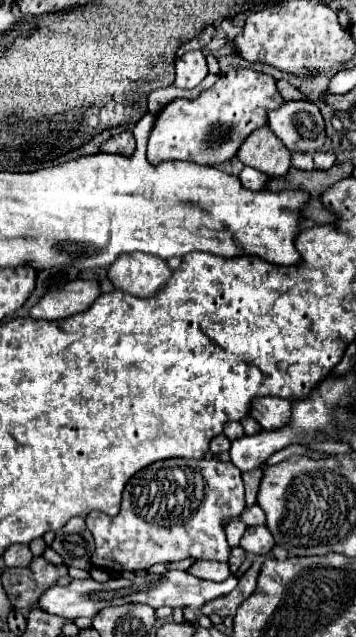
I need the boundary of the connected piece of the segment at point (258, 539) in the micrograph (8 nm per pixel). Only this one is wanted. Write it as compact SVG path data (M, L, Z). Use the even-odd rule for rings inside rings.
M266 525L248 527L242 541L240 541L240 547L248 553L254 553L254 555L268 555L274 547L274 539L272 539L270 531L266 529Z

